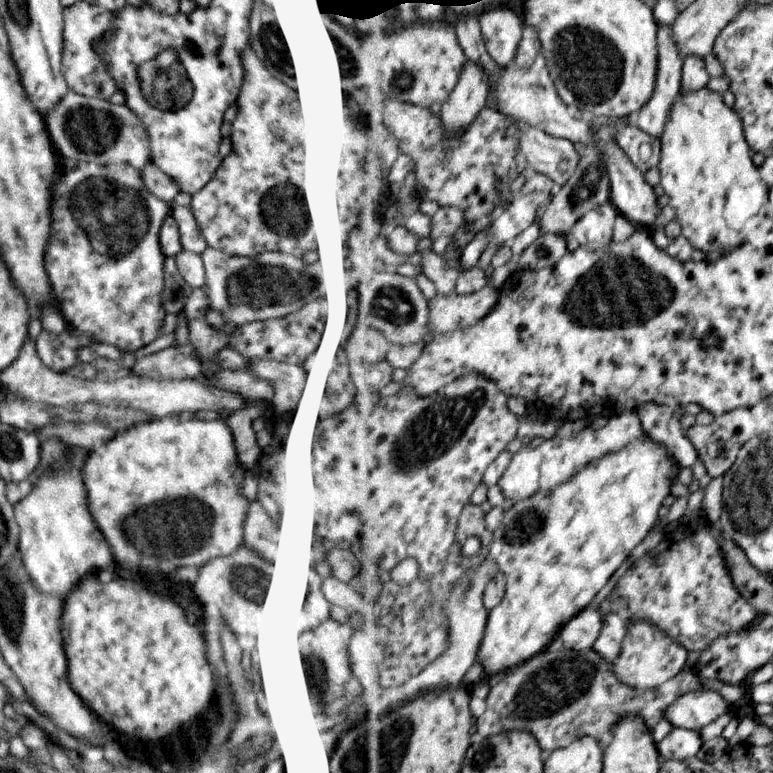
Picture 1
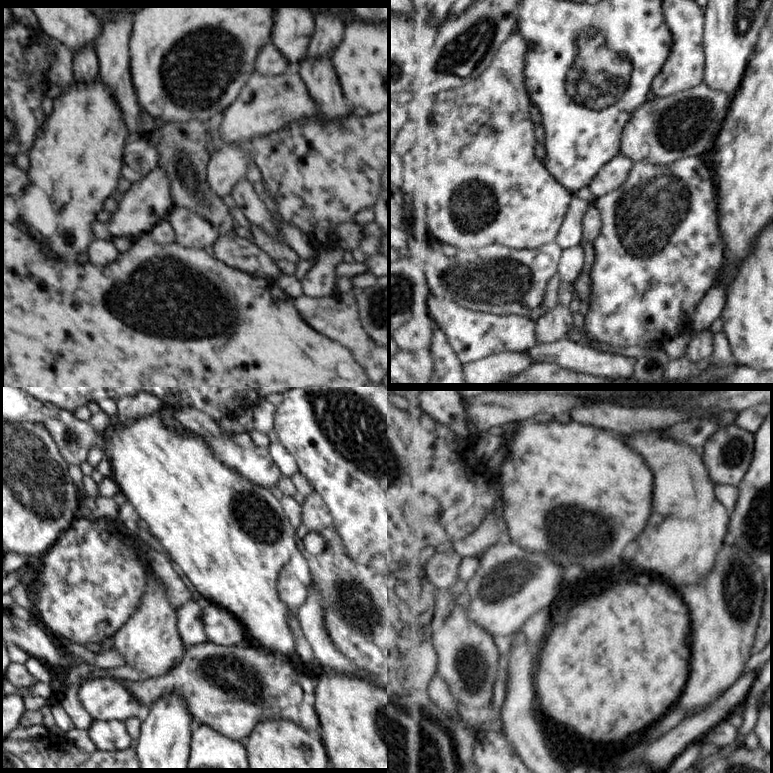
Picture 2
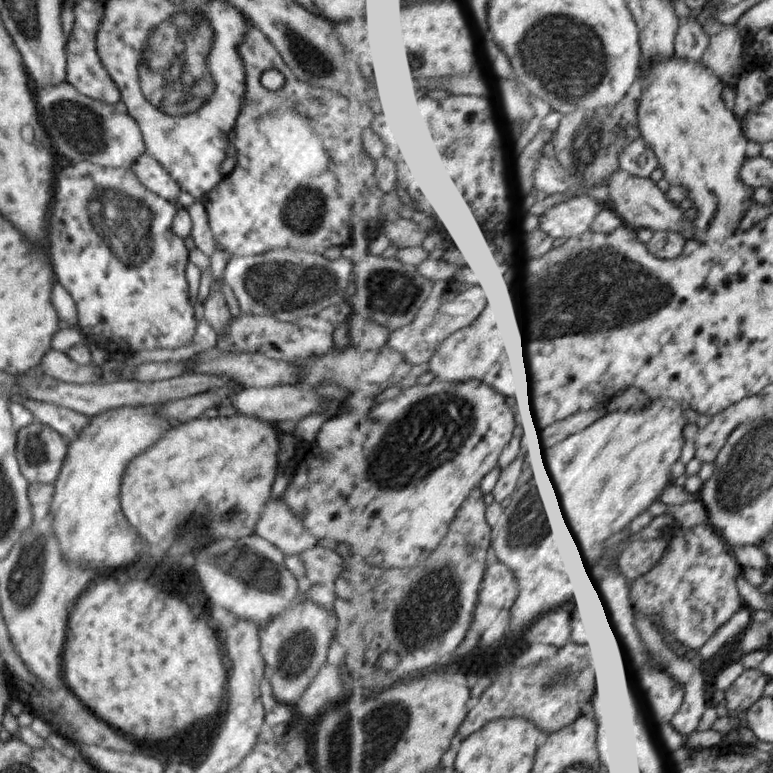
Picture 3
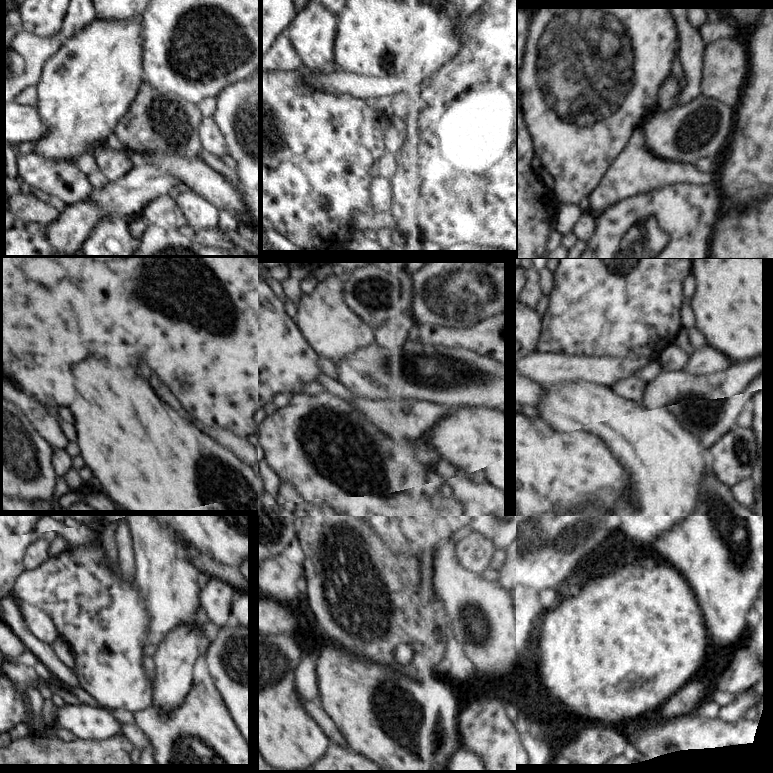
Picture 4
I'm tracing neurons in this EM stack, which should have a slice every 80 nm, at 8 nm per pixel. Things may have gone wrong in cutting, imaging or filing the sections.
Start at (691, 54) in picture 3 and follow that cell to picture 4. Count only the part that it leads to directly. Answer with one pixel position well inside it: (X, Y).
(80, 10)

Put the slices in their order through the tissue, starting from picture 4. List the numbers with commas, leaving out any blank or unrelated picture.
4, 3, 2, 1

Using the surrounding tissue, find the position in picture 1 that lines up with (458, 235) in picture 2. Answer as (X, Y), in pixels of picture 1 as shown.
(307, 239)

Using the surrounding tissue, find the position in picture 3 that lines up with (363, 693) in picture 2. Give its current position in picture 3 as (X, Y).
(416, 697)

